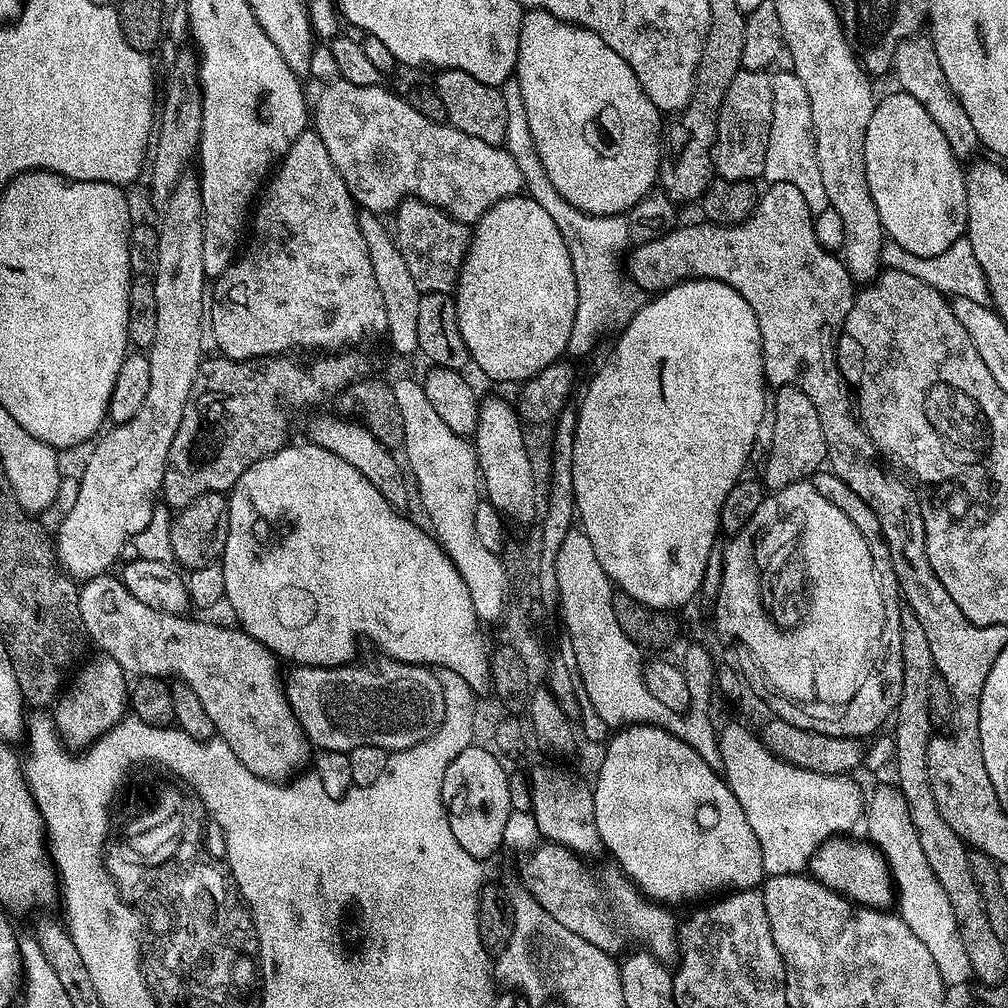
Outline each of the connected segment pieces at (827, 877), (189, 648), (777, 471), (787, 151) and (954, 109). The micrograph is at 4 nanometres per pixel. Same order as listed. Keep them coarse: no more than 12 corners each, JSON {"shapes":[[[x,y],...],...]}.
{"shapes":[[[824,841],[810,858],[819,884],[888,910],[892,871],[871,842]],[[83,581],[89,641],[186,682],[258,778],[309,763],[281,661],[239,627]],[[775,389],[762,483],[769,493],[825,467],[814,402]],[[773,71],[763,179],[828,207],[810,114],[795,72]],[[927,35],[903,40],[892,72],[946,134],[957,160],[978,134]]]}

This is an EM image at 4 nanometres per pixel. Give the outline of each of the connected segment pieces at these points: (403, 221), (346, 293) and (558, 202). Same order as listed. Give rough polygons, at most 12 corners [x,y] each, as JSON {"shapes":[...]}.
{"shapes":[[[415,198],[396,207],[396,245],[421,294],[451,293],[469,225]],[[298,134],[215,277],[215,351],[387,333],[358,205]],[[555,195],[543,209],[574,266],[567,353],[628,323],[639,291],[623,274],[628,219]]]}

